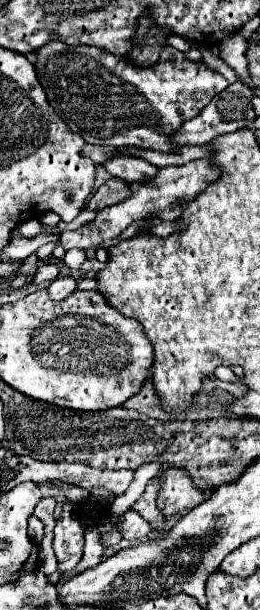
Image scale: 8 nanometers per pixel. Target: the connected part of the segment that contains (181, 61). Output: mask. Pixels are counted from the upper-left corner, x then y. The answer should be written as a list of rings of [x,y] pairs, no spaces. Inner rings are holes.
[[[56,40],[46,42],[42,48],[38,48],[36,56],[36,74],[46,90],[50,106],[66,122],[66,126],[78,136],[84,136],[88,144],[104,144],[114,148],[140,146],[148,150],[174,152],[174,148],[170,148],[168,144],[168,136],[176,132],[176,128],[184,120],[196,116],[216,94],[220,94],[228,86],[228,80],[222,74],[210,70],[202,62],[186,60],[178,50],[169,45],[163,48],[160,60],[154,66],[146,68],[134,66],[126,58],[112,56],[110,52],[104,52],[96,46],[68,46]]]

